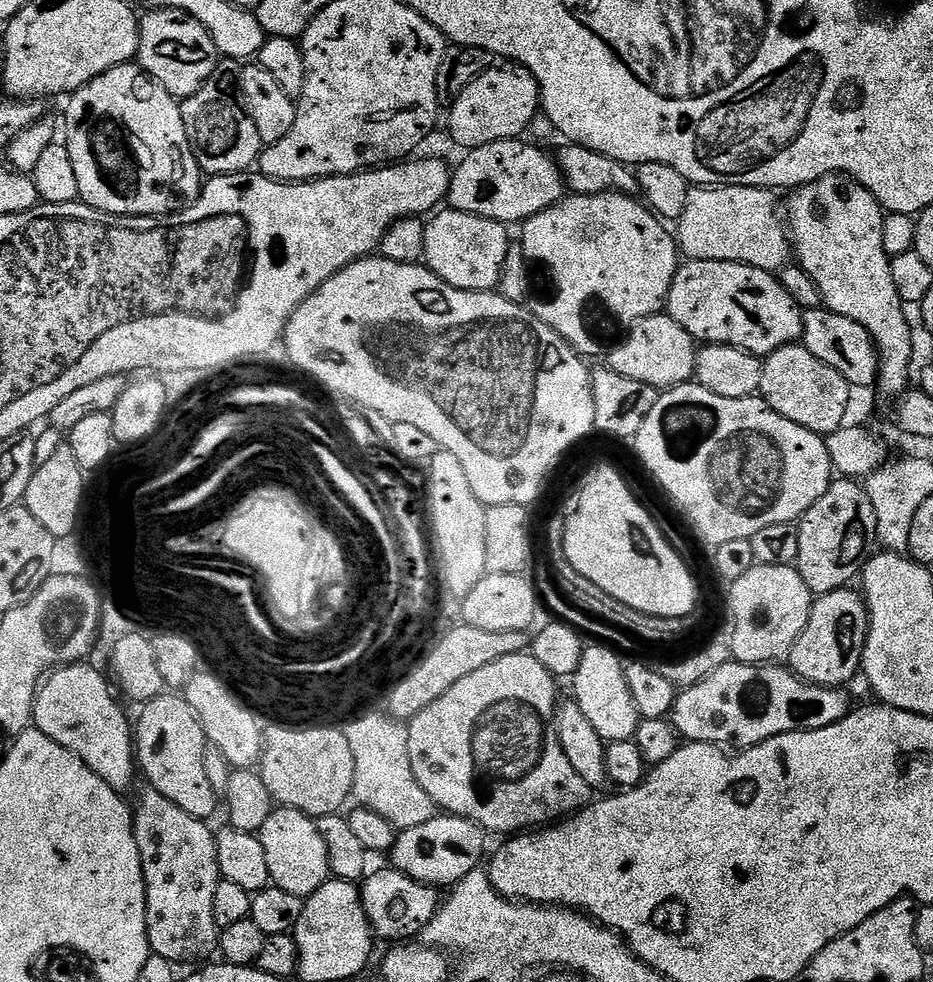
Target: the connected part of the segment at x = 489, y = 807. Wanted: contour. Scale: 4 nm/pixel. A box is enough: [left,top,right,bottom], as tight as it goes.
[407,651,590,834]

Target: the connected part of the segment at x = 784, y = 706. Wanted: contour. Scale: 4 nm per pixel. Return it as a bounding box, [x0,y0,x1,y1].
[670,662,850,750]

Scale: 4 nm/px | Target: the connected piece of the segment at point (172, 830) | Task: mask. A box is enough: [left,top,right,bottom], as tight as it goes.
[132,786,222,966]

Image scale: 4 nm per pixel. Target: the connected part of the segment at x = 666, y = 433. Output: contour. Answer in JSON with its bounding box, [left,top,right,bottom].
[634,382,834,546]

